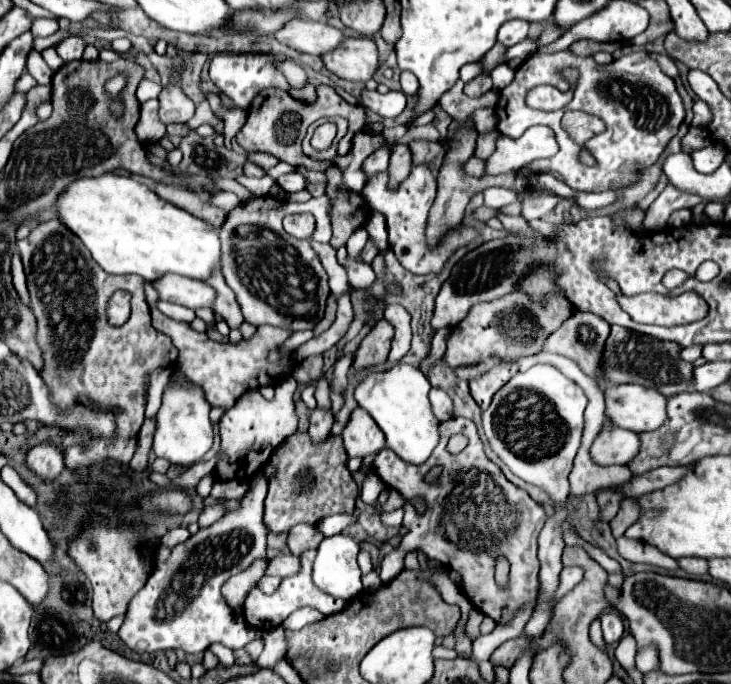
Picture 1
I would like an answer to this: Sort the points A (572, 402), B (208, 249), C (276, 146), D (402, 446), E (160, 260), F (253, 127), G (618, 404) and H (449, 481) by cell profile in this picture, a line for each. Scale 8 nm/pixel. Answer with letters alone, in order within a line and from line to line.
A
B E
C F
D
G
H

